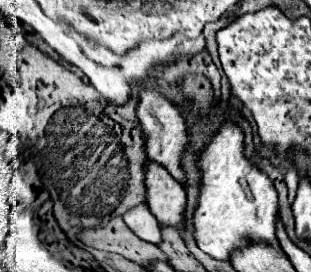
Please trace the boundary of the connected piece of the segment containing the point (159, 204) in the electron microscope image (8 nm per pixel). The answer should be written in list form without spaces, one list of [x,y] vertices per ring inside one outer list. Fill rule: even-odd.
[[[148,163],[146,173],[146,185],[148,185],[148,207],[160,221],[160,225],[170,225],[184,229],[186,227],[186,191],[184,187],[168,175],[160,165]]]

